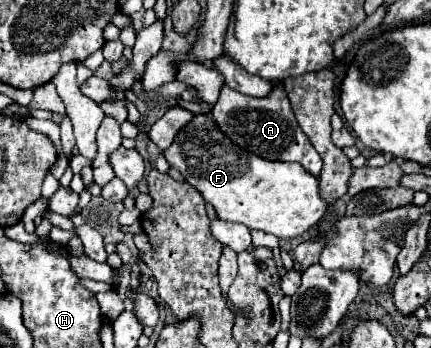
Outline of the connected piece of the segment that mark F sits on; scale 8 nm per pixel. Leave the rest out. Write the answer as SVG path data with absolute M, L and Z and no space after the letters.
M196 114L164 156L170 166L180 170L184 180L216 208L216 214L222 220L240 222L250 230L254 228L290 240L306 234L326 214L318 176L296 162L270 162L240 152L240 148L218 130L210 114Z

